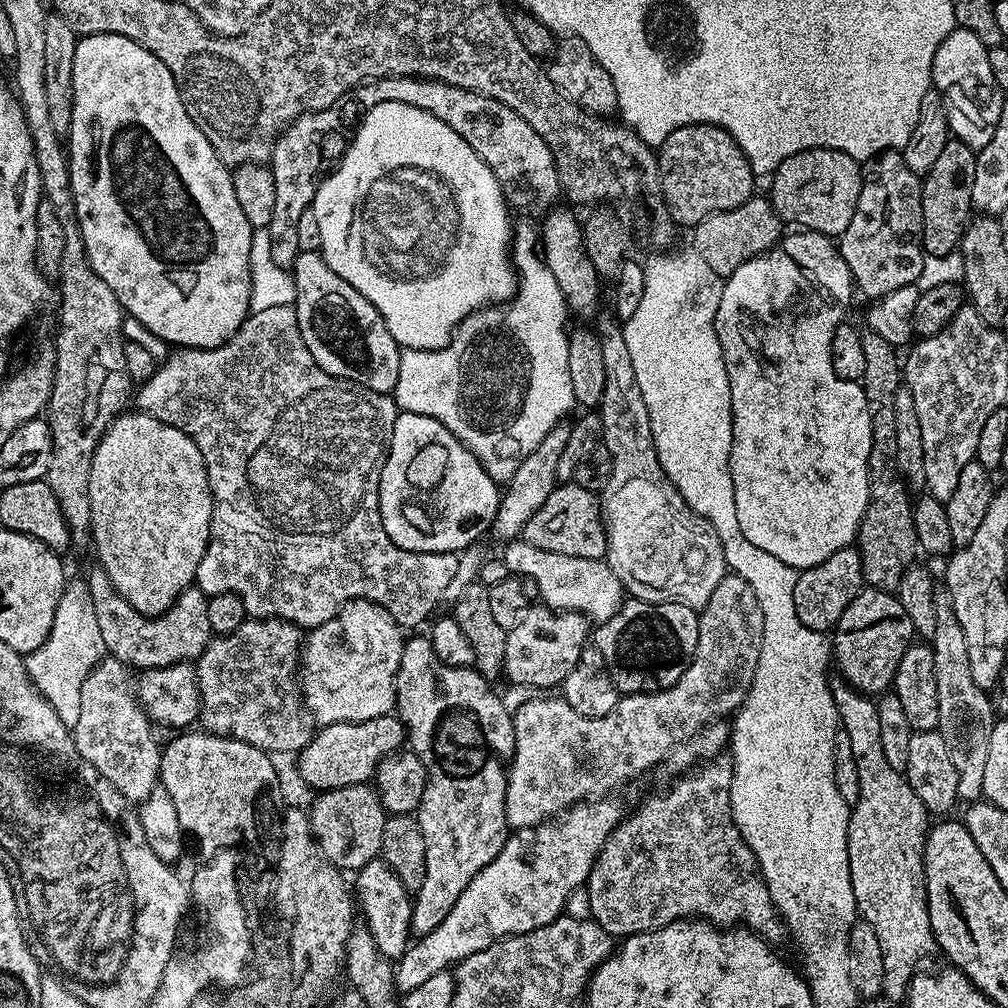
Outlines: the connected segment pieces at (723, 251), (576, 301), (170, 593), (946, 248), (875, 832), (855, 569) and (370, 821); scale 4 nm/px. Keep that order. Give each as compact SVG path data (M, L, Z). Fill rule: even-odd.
M753 194L749 200L742 202L742 206L731 208L725 212L716 212L708 216L701 224L695 225L692 236L694 249L702 256L703 261L717 274L727 278L742 262L746 262L755 256L761 256L763 252L769 252L776 247L782 239L782 221L780 215L772 208L771 199Z
M557 206L543 217L544 225L538 228L538 244L542 249L544 265L554 274L554 282L558 282L558 290L562 290L562 298L566 302L569 313L576 316L577 321L592 322L597 319L596 311L600 308L600 284L602 278L598 270L594 270L594 262L590 262L590 254L586 254L584 226L581 217L571 212L571 207Z
M128 410L117 416L111 426L102 434L102 438L94 450L94 458L90 462L90 518L92 519L90 540L93 545L96 543L96 552L100 555L99 567L106 570L108 580L114 586L116 593L122 598L126 598L126 602L130 602L130 606L134 606L134 610L138 610L143 616L161 616L163 612L170 610L170 606L176 604L177 598L183 594L184 590L193 587L198 562L202 562L202 554L206 554L206 546L210 538L212 491L204 459L196 442L186 434L182 434L182 430L153 416L147 416L139 410Z
M949 138L942 155L934 161L928 172L923 173L920 186L922 202L923 249L929 256L949 255L957 251L964 232L974 216L972 207L972 187L974 186L974 166L976 152L961 140Z
M836 678L831 681L832 697L834 698L834 706L840 715L840 728L846 734L846 738L850 738L850 751L854 754L854 766L858 766L858 802L851 805L850 815L848 817L848 857L850 858L850 882L854 886L854 898L856 899L857 913L862 917L863 923L868 924L874 934L878 934L878 942L882 946L882 986L884 987L883 995L889 996L892 1000L903 1001L906 996L906 989L911 985L912 977L917 971L920 959L927 954L928 951L933 951L934 941L932 938L932 927L930 926L930 918L928 917L928 891L926 890L926 882L924 881L924 839L928 837L930 827L930 814L922 806L922 802L918 798L918 794L914 794L914 790L909 786L904 773L894 770L894 766L890 766L890 762L886 762L886 753L882 750L882 738L880 736L880 724L878 723L878 710L876 709L876 700L871 695L859 692L857 688L851 688L843 678Z
M849 546L830 554L830 558L820 560L813 568L803 569L798 582L794 586L794 611L802 626L810 626L810 630L827 633L835 629L842 618L846 606L854 602L861 588L865 587L864 571L859 547Z
M355 784L345 788L329 788L317 796L320 797L313 802L312 808L307 809L307 813L312 833L324 857L346 872L357 872L366 862L377 859L388 816L375 787Z

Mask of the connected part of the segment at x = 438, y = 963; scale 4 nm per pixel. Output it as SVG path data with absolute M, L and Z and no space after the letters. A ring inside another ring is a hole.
M609 794L599 797L595 802L576 804L559 819L553 818L537 824L531 835L524 830L513 831L504 844L504 849L484 869L474 874L470 886L458 894L458 902L454 902L450 914L442 918L442 923L430 934L415 939L397 960L393 971L397 991L403 994L417 989L427 979L434 978L434 974L449 971L470 958L470 954L478 954L507 936L521 936L557 920L564 912L566 898L570 898L572 891L587 881L606 838L626 815L626 807L616 798Z

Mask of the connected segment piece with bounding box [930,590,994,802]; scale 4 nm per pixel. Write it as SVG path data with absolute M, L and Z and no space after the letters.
M947 591L936 594L934 614L938 617L938 626L930 638L934 654L934 679L938 681L938 730L950 746L950 759L954 761L954 770L958 770L958 794L964 802L976 802L981 799L982 778L986 774L986 754L990 754L990 734L994 723L989 693L974 682L970 674L970 653L966 650L966 638L962 635L962 626L954 618L954 606Z

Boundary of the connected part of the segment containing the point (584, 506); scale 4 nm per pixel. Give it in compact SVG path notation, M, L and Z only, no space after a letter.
M575 482L561 483L553 490L538 514L526 522L522 538L530 546L538 546L538 550L554 550L554 554L570 554L574 558L604 560L608 555L608 535L597 493L582 490Z

